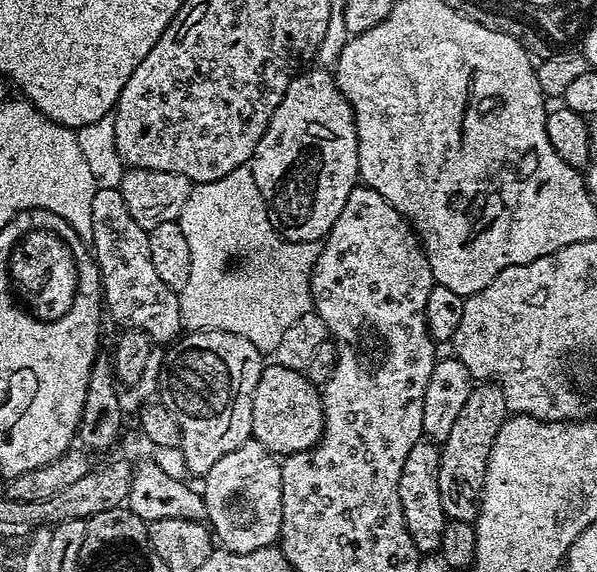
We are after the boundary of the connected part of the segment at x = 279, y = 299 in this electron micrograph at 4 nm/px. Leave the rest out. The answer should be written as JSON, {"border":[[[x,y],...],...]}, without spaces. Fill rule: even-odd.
{"border":[[[249,165],[228,172],[215,182],[200,182],[191,189],[188,204],[180,212],[177,224],[188,240],[192,252],[192,276],[178,295],[180,316],[187,331],[223,330],[244,336],[263,352],[272,352],[284,331],[296,324],[300,316],[311,313],[310,273],[318,259],[317,242],[287,242],[276,229],[266,209],[260,188],[254,186],[254,173]]]}

